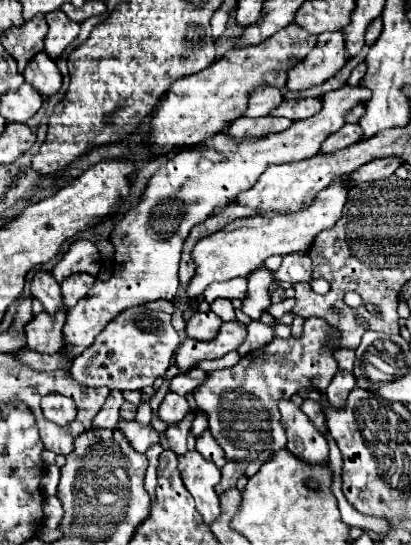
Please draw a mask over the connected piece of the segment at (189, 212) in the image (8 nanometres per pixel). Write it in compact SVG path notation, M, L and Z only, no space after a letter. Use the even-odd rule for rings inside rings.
M344 86L322 98L322 110L316 116L310 120L298 120L284 132L256 140L232 140L226 134L218 134L196 148L172 156L150 178L140 202L124 212L122 220L114 224L110 242L116 248L116 270L112 276L106 282L96 280L90 292L68 310L68 322L64 326L64 348L68 350L68 356L80 356L94 342L100 330L120 312L160 298L176 300L180 286L178 262L190 228L202 224L214 210L224 208L236 194L252 188L260 172L270 164L304 160L318 154L324 138L344 126L344 114L356 104L368 100L368 96L368 88Z

